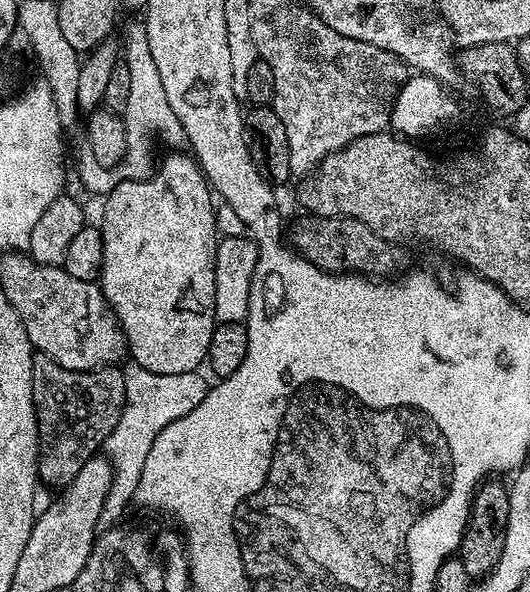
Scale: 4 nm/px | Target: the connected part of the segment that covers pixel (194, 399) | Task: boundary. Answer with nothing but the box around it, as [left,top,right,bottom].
[100,361,208,527]

